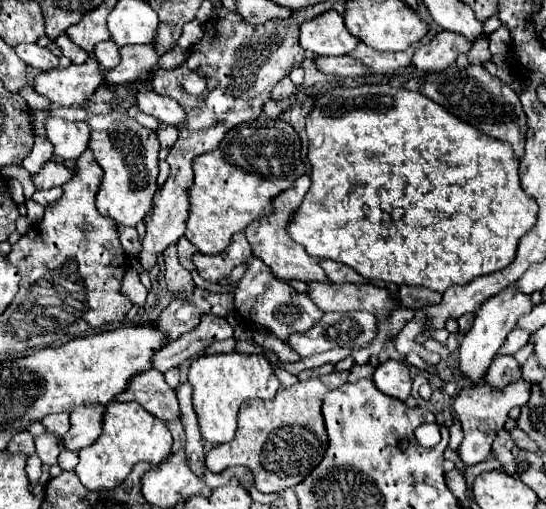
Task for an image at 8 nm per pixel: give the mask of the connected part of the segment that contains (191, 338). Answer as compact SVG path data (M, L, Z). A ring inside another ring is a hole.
M203 315L201 323L193 331L181 335L179 339L175 339L173 343L169 343L167 347L163 347L153 355L155 357L153 367L165 373L189 357L201 355L205 347L209 347L211 343L223 341L227 337L233 337L233 327L227 323L225 317Z

